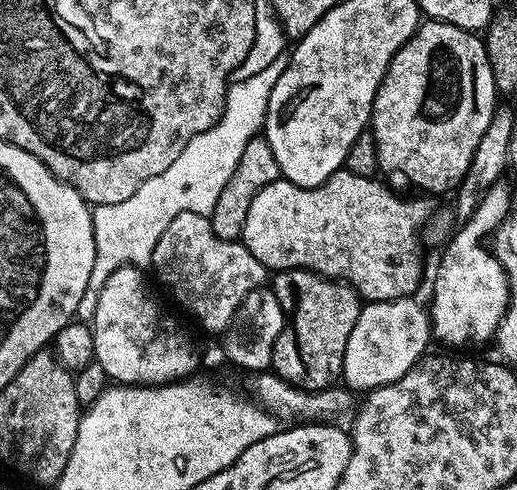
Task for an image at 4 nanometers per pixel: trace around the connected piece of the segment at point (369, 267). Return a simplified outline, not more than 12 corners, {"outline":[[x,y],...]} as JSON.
{"outline":[[346,170],[282,178],[241,243],[364,301],[416,295],[434,199]]}

